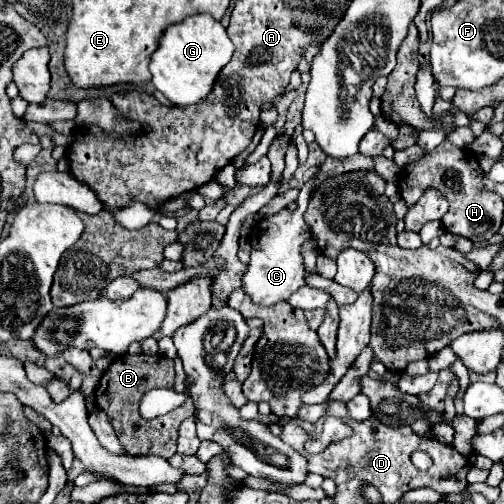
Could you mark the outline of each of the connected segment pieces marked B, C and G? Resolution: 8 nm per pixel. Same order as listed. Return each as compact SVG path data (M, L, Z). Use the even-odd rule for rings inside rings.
M138 354L138 356L118 356L108 370L102 374L100 384L94 392L96 406L108 414L110 424L114 426L114 432L130 456L144 456L144 454L156 454L156 456L166 456L170 458L176 454L176 440L178 440L178 426L182 420L194 416L192 410L192 400L186 400L178 410L172 410L164 418L154 418L154 420L144 420L138 414L138 404L142 396L152 390L152 388L172 388L174 384L174 364L172 360L156 354Z
M314 178L309 180L300 189L296 200L296 210L280 210L274 216L262 218L254 224L252 234L250 234L250 262L248 262L248 272L244 274L244 292L252 296L252 300L260 306L272 306L276 302L286 300L292 292L296 292L300 286L304 286L304 260L300 254L300 246L304 240L310 236L310 228L304 222L304 212L308 208L310 195L314 187Z
M190 16L180 24L168 28L160 40L160 48L152 54L150 72L152 84L160 90L174 106L196 104L212 92L212 84L220 70L230 62L234 54L234 44L230 42L226 28L212 20L212 16Z

